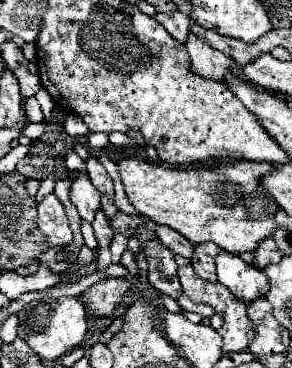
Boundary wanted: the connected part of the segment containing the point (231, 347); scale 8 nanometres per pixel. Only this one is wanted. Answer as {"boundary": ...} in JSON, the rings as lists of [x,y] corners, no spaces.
{"boundary":[[[186,264],[186,266],[180,266],[178,268],[178,278],[180,278],[180,284],[182,284],[182,290],[184,294],[196,302],[196,304],[208,304],[216,310],[216,314],[222,316],[224,324],[222,328],[218,330],[218,334],[224,338],[224,352],[240,352],[240,350],[246,350],[250,340],[256,336],[256,330],[254,330],[254,324],[252,320],[248,320],[248,312],[246,312],[246,304],[240,302],[238,298],[234,298],[228,288],[224,288],[220,282],[204,282],[202,278],[196,276],[192,264]]]}

